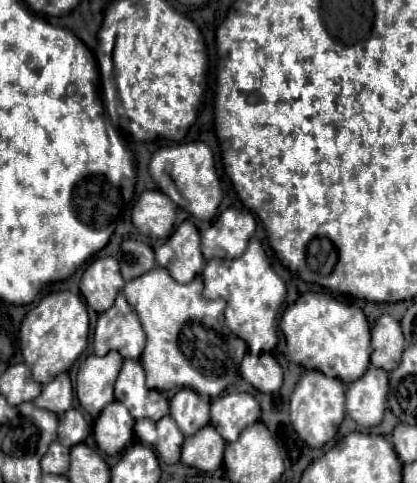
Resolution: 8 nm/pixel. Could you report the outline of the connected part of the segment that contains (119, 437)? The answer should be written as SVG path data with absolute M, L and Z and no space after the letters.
M112 401L106 405L94 425L94 439L98 449L106 455L120 453L132 441L134 417L120 401Z

